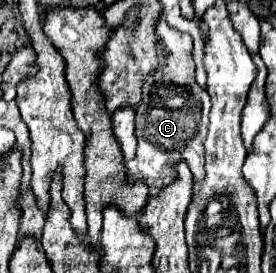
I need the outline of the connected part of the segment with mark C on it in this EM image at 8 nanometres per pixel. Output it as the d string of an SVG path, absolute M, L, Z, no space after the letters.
M164 20L156 22L156 48L164 52L160 64L148 74L142 86L142 100L134 106L134 124L138 152L132 158L128 168L128 182L146 182L150 188L164 188L170 182L176 182L174 166L186 162L194 174L194 182L202 178L202 142L208 132L208 110L210 98L208 92L196 84L194 78L194 60L192 60L192 38L186 32L180 32L168 26Z

